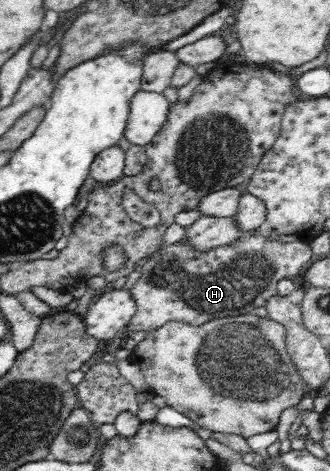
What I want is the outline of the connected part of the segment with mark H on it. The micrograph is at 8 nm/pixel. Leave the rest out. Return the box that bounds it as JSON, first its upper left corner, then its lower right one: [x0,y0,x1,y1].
[119,234,313,348]

